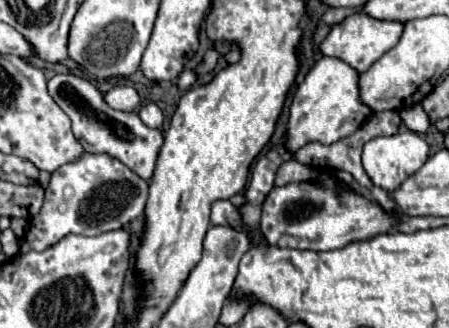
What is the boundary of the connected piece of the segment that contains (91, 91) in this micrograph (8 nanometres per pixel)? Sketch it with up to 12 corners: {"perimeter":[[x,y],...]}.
{"perimeter":[[55,74],[51,98],[83,150],[105,152],[149,180],[163,134],[107,106],[77,74]]}

